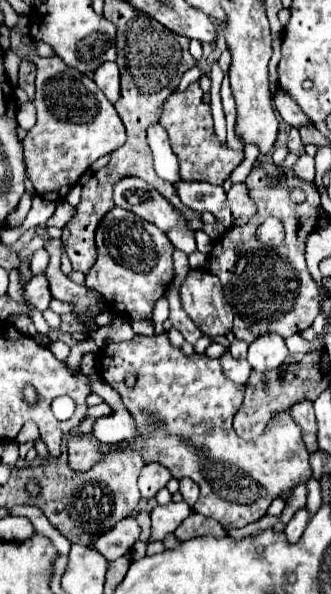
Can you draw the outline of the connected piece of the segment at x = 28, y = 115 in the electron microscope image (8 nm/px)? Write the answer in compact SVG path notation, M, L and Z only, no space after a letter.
M26 102L19 106L16 120L18 126L28 131L36 123L36 109L32 102Z

